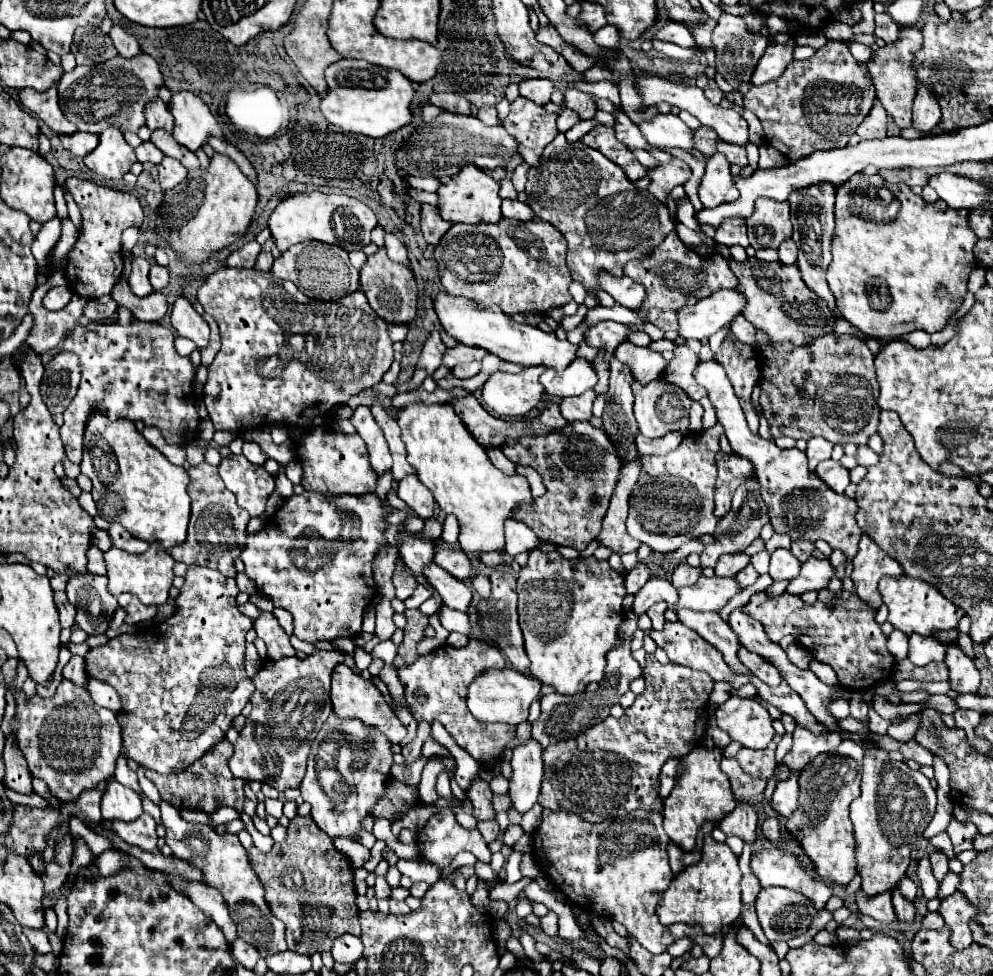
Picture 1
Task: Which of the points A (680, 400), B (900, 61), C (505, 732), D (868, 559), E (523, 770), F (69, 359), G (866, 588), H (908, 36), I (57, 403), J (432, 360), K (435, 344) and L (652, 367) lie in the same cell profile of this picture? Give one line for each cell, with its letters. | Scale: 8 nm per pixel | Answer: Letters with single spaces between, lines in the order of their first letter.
A
B H
C
D G
E
F I
J K
L

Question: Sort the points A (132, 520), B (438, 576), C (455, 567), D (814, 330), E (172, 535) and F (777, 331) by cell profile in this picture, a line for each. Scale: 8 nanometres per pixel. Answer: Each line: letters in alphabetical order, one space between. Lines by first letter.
A E
B
C
D F

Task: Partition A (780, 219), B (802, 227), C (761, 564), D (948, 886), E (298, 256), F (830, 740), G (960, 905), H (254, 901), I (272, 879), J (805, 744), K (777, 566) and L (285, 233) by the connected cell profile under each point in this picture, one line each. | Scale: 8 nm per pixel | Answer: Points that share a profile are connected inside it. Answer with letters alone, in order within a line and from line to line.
A
B
C
D
E
F J
G
H
I
K
L

